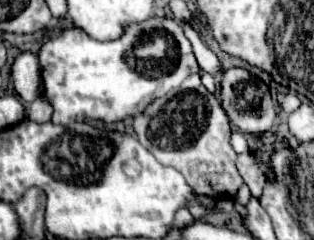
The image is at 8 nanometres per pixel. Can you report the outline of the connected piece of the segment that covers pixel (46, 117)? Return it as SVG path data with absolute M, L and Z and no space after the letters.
M42 91L42 95L28 107L28 117L34 119L36 123L46 123L52 119L52 105L46 97L46 93Z

